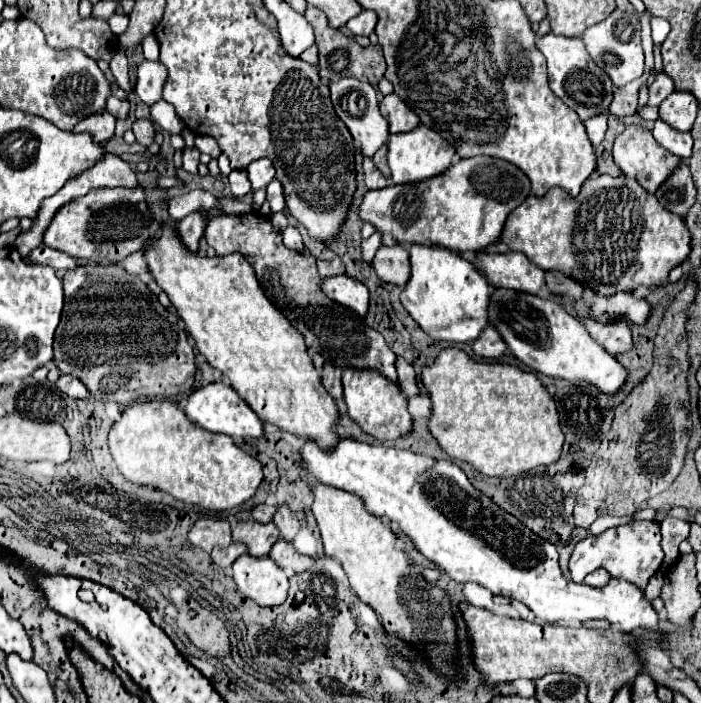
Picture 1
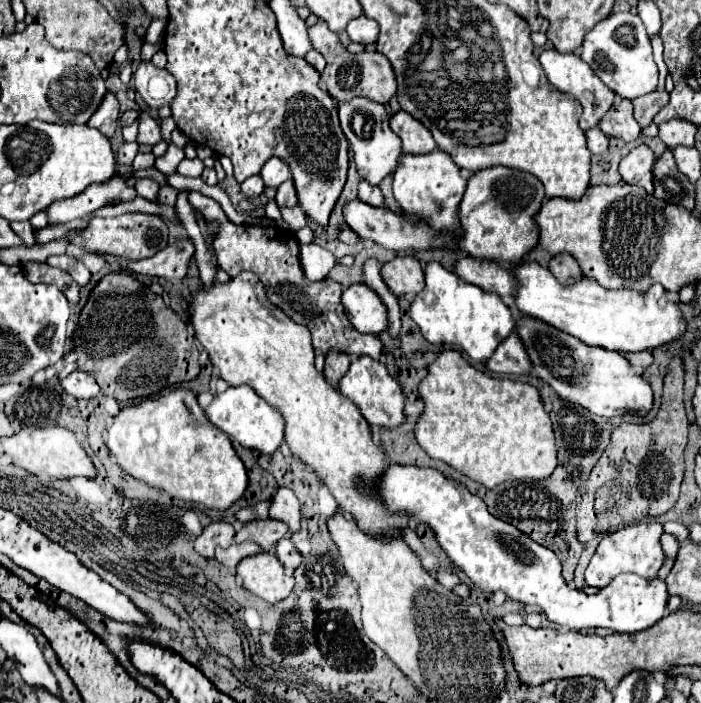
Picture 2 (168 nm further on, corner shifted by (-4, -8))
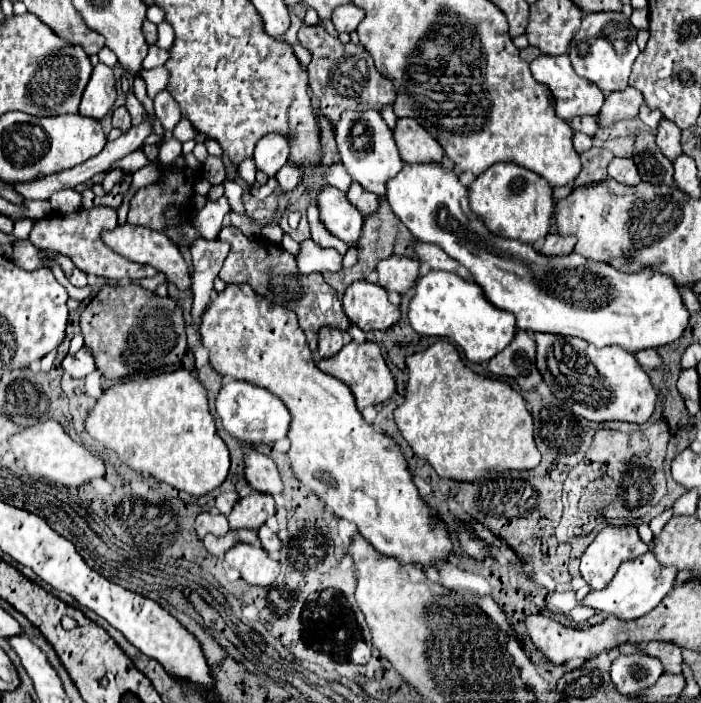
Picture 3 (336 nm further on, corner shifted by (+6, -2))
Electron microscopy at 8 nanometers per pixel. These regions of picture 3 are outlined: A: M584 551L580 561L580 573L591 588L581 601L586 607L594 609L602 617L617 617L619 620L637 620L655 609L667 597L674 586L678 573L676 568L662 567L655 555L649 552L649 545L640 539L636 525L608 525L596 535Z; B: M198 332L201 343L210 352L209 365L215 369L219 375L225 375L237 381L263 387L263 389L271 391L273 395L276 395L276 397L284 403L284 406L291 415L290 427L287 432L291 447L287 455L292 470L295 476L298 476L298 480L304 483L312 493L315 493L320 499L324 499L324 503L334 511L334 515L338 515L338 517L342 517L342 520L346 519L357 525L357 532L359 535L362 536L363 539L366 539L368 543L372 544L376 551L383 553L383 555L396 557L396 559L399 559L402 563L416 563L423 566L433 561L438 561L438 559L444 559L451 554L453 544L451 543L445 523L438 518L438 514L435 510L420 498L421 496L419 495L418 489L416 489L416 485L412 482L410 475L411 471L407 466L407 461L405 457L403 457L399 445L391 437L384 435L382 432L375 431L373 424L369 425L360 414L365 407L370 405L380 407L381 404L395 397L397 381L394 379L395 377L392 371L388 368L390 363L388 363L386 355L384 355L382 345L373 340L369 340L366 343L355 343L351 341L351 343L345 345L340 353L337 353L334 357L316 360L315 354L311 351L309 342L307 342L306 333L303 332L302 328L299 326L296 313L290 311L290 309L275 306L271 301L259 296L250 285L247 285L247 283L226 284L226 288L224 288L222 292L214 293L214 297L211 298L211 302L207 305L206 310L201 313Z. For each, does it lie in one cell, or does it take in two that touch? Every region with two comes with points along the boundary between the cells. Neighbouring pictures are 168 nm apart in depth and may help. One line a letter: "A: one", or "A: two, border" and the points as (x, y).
A: two, border (648, 552), (646, 551), (623, 562), (603, 587), (591, 590)
B: two, border (316, 360), (316, 365), (321, 370), (341, 380), (348, 387), (359, 412)

